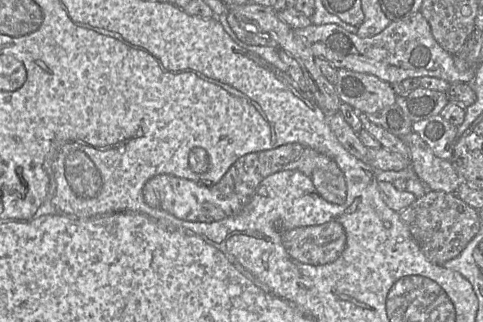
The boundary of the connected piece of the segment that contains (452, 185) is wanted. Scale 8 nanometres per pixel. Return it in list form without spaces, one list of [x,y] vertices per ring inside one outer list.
[[[415,131],[400,138],[409,149],[410,166],[429,190],[456,193],[462,180],[451,161],[437,157]]]

